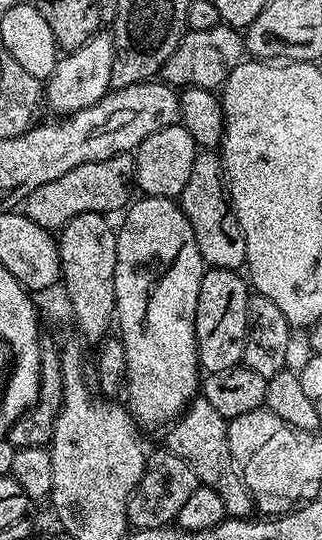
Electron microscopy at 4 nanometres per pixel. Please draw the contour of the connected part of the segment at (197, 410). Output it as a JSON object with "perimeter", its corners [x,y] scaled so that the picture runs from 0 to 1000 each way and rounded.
{"perimeter":[[[612,739],[522,789],[509,830],[556,843],[606,872],[621,896],[680,909],[702,952],[724,961],[761,961],[789,948],[792,937],[770,902],[736,874],[708,828],[708,778],[630,739]]]}

